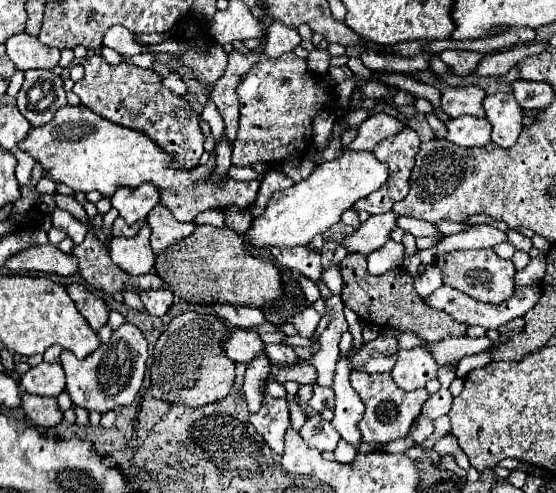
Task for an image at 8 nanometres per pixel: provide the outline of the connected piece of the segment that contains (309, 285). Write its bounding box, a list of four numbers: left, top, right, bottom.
[299,275,321,305]

